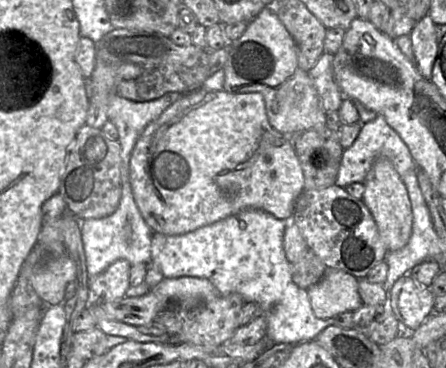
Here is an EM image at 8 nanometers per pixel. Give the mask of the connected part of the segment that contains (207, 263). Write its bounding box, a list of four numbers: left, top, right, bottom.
[151,209,334,344]

